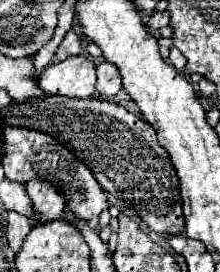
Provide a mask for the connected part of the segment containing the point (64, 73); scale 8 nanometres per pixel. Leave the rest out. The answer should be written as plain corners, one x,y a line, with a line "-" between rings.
84,55
48,65
40,75
40,89
48,95
88,99
96,91
96,65

